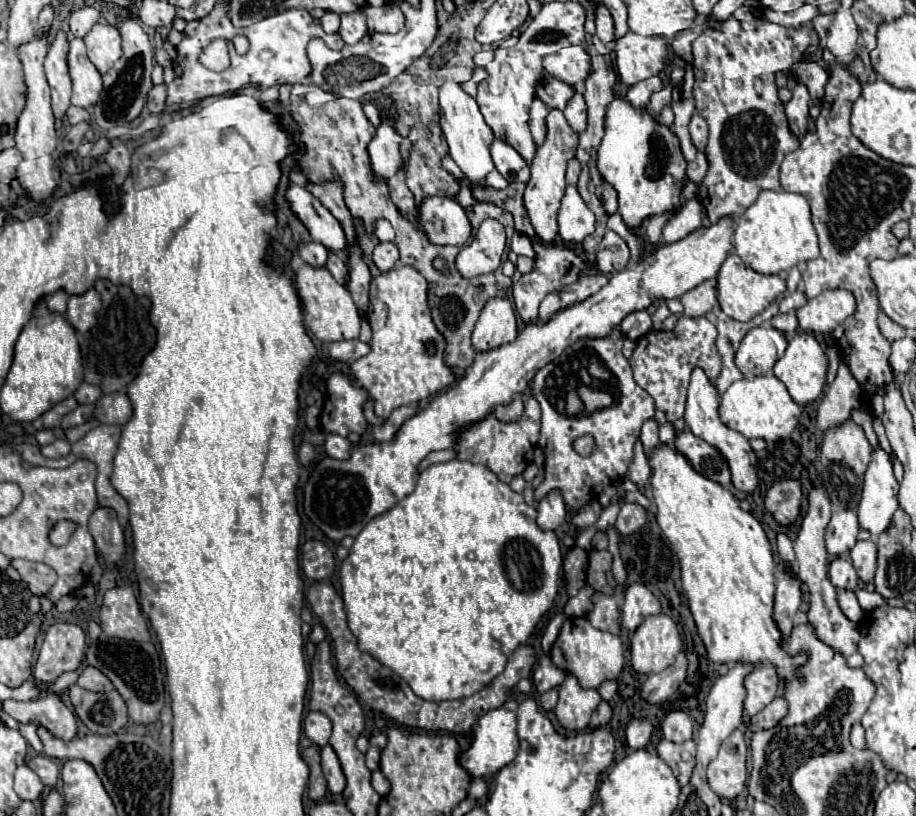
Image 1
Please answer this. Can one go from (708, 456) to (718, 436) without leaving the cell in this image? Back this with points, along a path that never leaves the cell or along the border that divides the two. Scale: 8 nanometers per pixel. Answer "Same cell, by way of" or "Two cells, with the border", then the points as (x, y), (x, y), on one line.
Two cells, with the border (686, 429), (694, 433), (696, 437), (701, 437), (706, 443), (716, 447), (726, 458), (731, 471), (732, 489)

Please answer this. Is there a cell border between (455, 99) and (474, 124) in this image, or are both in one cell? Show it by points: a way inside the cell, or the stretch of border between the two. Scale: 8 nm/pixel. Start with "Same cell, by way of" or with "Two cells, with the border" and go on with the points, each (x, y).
Same cell, by way of (461, 114)

